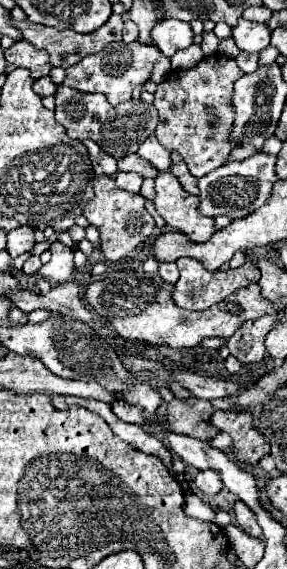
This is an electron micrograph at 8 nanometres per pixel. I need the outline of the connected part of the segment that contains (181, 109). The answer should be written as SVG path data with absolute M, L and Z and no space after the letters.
M211 56L203 58L191 70L173 70L165 82L155 90L155 108L159 110L159 124L155 136L159 142L171 150L179 152L189 172L195 178L203 178L215 168L227 164L229 154L239 144L231 144L233 128L233 84L243 76L243 70L233 58Z

